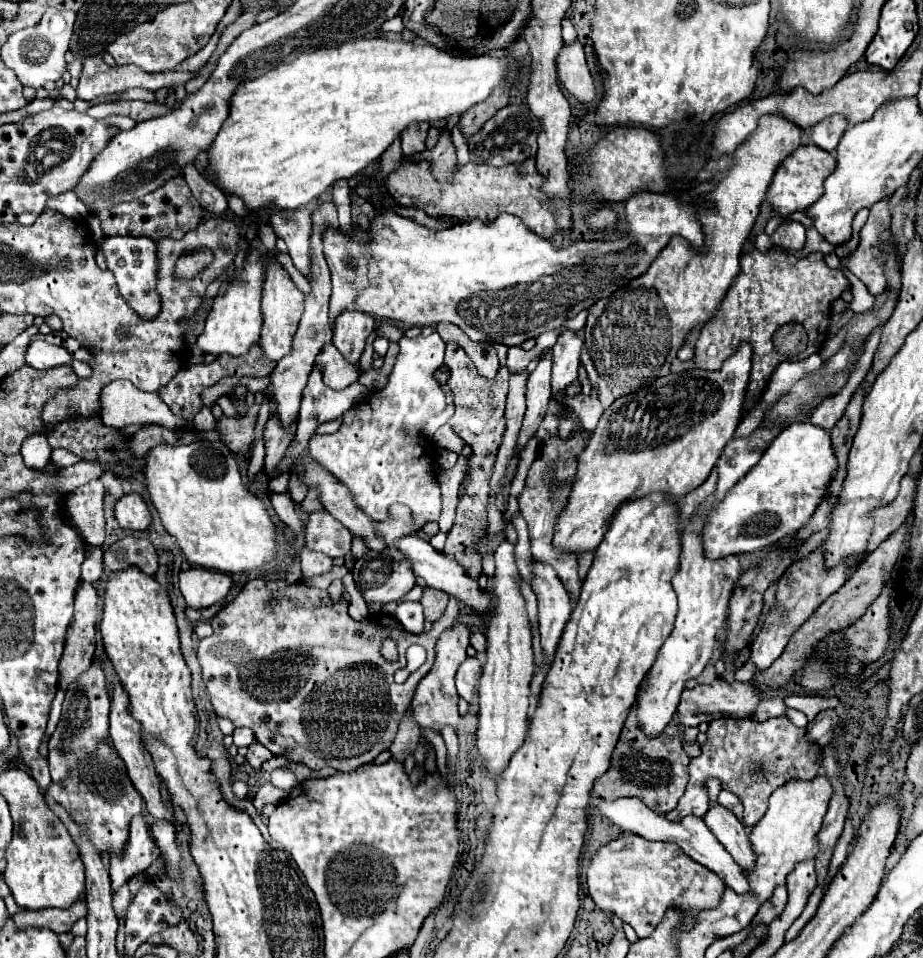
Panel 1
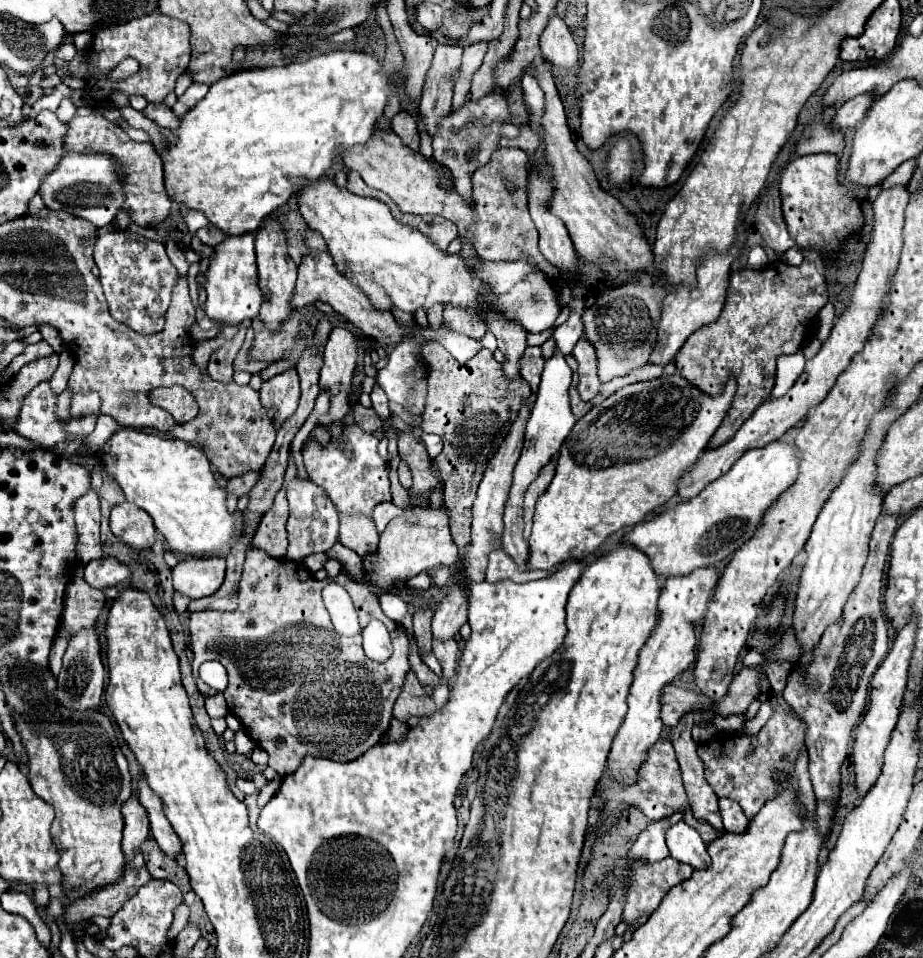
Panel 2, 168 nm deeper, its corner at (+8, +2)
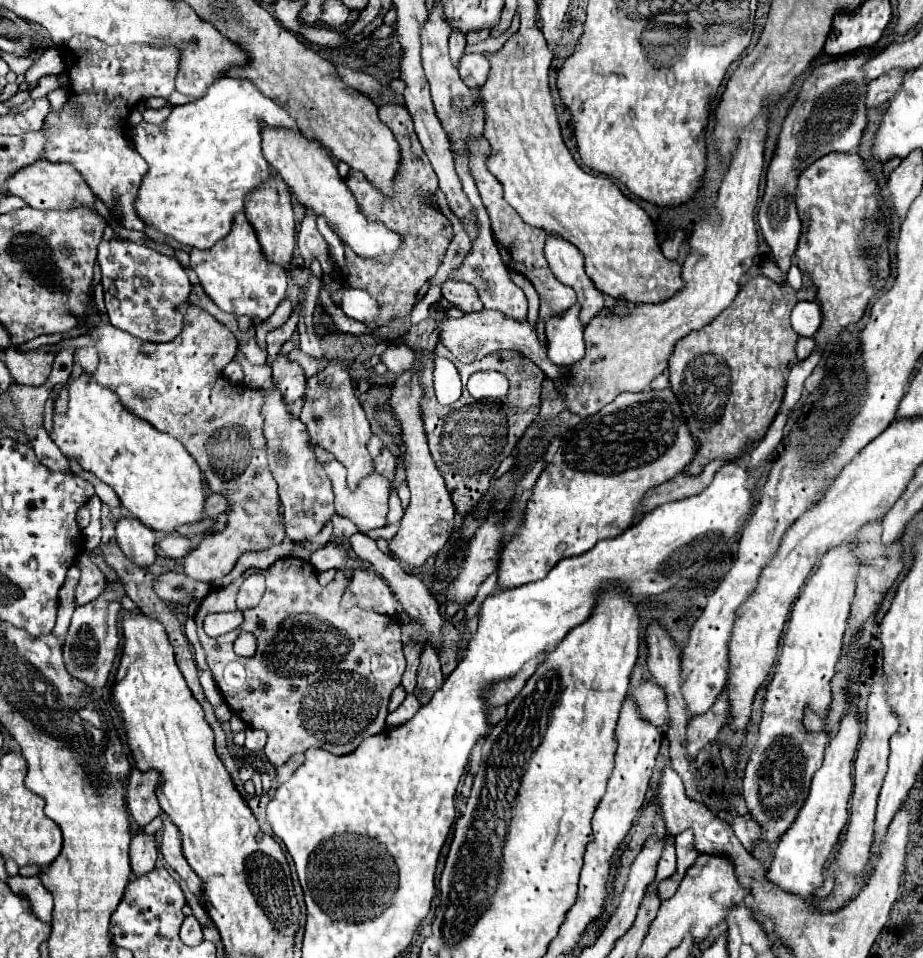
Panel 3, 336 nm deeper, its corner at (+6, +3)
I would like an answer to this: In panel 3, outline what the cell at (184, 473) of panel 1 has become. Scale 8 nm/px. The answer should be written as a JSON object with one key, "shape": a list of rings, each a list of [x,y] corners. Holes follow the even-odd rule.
{"shape":[[[82,374],[78,380],[68,382],[68,412],[64,416],[54,414],[54,444],[68,456],[78,458],[84,470],[96,474],[118,494],[120,502],[130,510],[132,516],[142,520],[160,536],[178,534],[180,526],[192,526],[206,518],[206,482],[202,470],[188,454],[188,450],[176,438],[158,432],[148,422],[130,414],[118,400],[116,392],[102,388],[90,374]]]}

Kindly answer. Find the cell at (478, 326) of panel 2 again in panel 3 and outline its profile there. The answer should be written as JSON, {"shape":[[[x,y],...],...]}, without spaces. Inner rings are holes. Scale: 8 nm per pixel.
{"shape":[[[444,282],[442,296],[462,312],[480,312],[484,308],[474,286],[466,282]]]}

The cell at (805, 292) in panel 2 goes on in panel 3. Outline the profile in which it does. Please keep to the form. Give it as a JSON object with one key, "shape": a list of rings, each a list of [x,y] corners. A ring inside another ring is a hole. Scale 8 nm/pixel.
{"shape":[[[804,274],[800,290],[756,276],[740,288],[736,300],[716,322],[700,332],[690,332],[676,344],[668,362],[670,386],[698,442],[696,458],[684,470],[686,474],[700,474],[716,458],[738,460],[750,440],[766,434],[784,396],[786,366],[796,358],[798,334],[790,326],[790,310],[800,300],[816,300],[808,274]]]}

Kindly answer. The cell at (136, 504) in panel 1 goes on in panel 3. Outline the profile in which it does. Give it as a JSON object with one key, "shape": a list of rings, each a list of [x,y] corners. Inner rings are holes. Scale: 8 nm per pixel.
{"shape":[[[134,516],[120,518],[116,524],[116,542],[122,552],[138,566],[150,566],[156,558],[156,536]]]}

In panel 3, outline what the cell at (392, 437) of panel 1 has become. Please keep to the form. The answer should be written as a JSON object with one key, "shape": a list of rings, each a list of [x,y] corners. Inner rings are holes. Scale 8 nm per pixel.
{"shape":[[[332,460],[332,462],[326,462],[322,464],[322,468],[326,470],[330,482],[332,482],[332,488],[334,488],[334,504],[336,504],[336,514],[352,520],[360,532],[370,532],[370,530],[376,530],[376,528],[382,528],[386,524],[386,512],[388,512],[388,480],[378,474],[378,472],[372,472],[368,474],[356,490],[350,490],[348,484],[346,484],[346,468],[342,466],[342,462],[338,460]]]}

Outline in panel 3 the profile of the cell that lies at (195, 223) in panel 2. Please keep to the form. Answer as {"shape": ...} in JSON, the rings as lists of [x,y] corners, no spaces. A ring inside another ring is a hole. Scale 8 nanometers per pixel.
{"shape":[[[244,214],[234,218],[232,232],[216,242],[210,250],[192,250],[190,266],[200,278],[200,286],[214,300],[214,304],[236,316],[258,316],[262,320],[270,318],[276,306],[286,298],[286,272],[280,266],[272,266],[256,240],[256,232]]]}

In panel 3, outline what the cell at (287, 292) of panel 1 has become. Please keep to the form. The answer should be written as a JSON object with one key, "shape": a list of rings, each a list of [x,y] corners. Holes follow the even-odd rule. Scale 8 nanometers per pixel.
{"shape":[[[274,176],[270,182],[258,186],[254,194],[246,198],[246,218],[252,222],[258,242],[262,246],[262,252],[268,262],[272,264],[282,264],[284,268],[292,262],[294,258],[294,248],[296,248],[296,226],[294,226],[294,214],[292,214],[292,204],[290,204],[290,190],[282,182],[282,178]]]}

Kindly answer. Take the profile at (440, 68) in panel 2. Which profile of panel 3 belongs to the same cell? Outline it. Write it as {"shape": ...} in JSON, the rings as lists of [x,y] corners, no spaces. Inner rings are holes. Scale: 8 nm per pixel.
{"shape":[[[452,32],[450,34],[450,58],[456,68],[458,68],[460,58],[464,56],[464,48],[466,48],[466,36],[462,32]]]}

